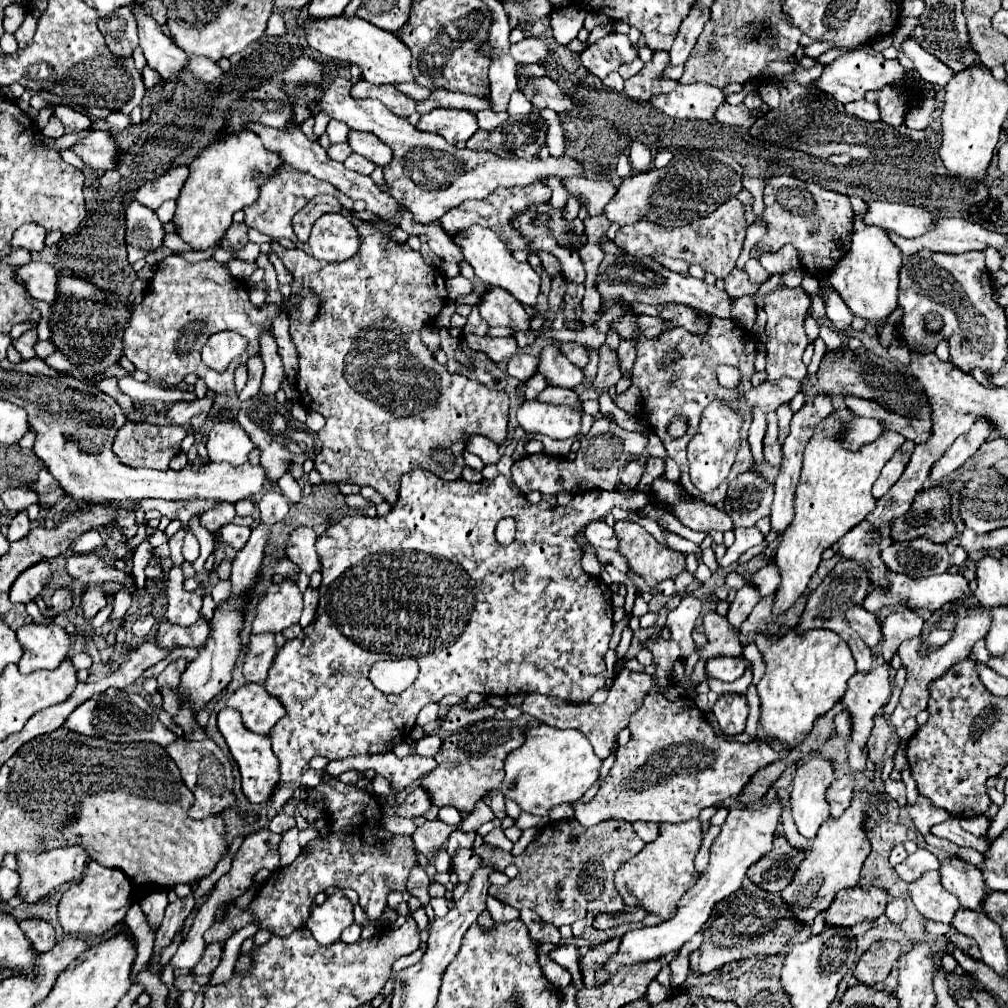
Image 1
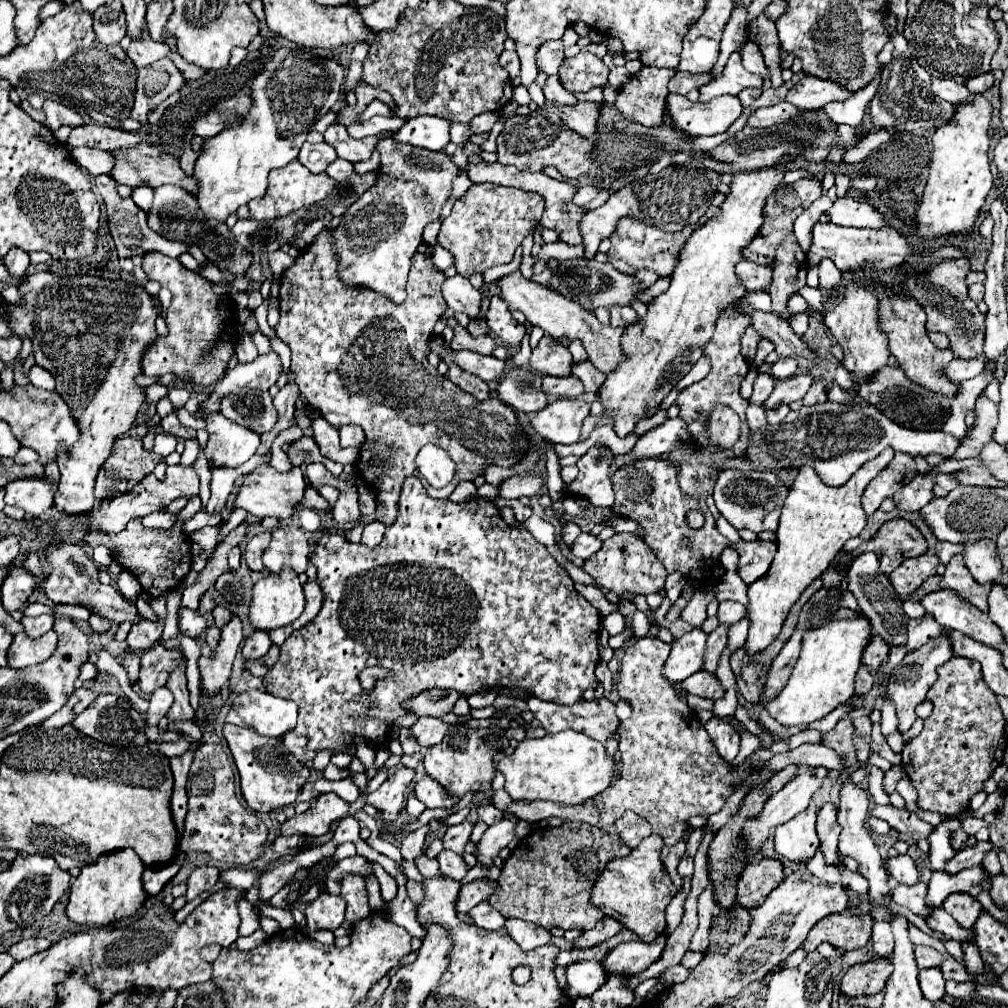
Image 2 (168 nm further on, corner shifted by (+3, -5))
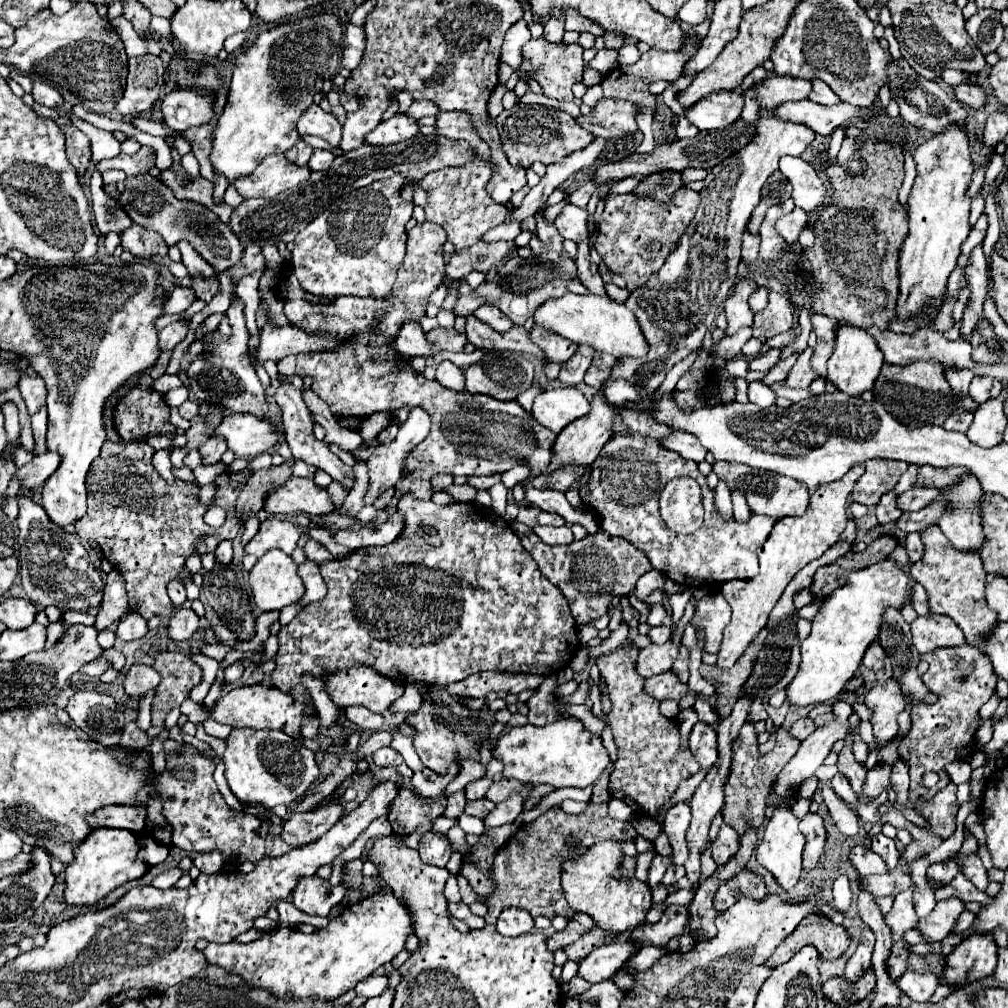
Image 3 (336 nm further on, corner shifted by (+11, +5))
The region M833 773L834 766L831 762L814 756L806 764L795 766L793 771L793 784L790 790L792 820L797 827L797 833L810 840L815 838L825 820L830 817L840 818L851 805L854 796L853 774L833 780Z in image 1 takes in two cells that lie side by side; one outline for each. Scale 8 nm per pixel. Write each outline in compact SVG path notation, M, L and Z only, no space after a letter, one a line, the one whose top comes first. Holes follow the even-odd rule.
M814 756L806 764L800 767L795 766L793 771L793 784L790 790L792 820L795 827L797 827L797 833L810 840L815 838L823 822L830 818L830 810L826 802L826 791L834 781L833 773L834 766L831 765L831 762Z
M853 774L832 781L826 791L826 802L829 806L830 817L840 818L849 808L854 796Z

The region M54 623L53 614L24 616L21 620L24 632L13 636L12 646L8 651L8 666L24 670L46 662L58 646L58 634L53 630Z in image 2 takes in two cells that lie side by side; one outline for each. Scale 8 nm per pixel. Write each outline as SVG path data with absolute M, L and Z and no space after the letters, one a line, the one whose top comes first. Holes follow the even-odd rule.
M43 614L39 617L27 617L24 616L21 620L21 624L24 626L24 632L29 637L38 638L53 630L55 623L55 616L53 614Z
M51 630L41 637L29 637L25 632L13 636L12 646L8 651L8 666L24 670L46 662L58 646L57 631Z

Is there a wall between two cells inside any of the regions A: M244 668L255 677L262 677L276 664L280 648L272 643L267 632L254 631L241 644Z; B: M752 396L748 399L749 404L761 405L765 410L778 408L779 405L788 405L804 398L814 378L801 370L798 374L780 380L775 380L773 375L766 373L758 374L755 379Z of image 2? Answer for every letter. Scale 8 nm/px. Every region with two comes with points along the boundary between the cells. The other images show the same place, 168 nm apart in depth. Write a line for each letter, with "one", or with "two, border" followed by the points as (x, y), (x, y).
A: two, border (272, 643), (259, 658), (250, 658), (244, 661)
B: two, border (775, 380), (771, 392), (762, 405)

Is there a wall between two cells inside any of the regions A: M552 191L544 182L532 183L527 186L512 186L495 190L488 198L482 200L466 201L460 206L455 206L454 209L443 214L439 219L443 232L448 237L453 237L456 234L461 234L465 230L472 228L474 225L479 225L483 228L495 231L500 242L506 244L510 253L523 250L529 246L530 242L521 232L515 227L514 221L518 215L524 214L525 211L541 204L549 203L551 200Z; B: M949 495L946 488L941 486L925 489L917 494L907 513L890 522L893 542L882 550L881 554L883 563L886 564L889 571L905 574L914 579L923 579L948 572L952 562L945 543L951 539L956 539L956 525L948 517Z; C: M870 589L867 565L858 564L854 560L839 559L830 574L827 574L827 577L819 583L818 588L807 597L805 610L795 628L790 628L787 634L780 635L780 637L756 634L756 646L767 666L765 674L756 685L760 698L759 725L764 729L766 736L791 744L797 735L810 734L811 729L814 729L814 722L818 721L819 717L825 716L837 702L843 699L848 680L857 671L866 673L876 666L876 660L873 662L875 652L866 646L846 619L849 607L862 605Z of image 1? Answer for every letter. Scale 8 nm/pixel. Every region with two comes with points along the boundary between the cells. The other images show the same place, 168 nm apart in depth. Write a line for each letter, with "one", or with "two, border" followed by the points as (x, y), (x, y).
A: one
B: two, border (893, 541), (910, 541), (923, 536), (933, 542), (944, 543)
C: two, border (795, 628), (797, 631), (820, 627), (832, 629), (848, 646), (858, 670)

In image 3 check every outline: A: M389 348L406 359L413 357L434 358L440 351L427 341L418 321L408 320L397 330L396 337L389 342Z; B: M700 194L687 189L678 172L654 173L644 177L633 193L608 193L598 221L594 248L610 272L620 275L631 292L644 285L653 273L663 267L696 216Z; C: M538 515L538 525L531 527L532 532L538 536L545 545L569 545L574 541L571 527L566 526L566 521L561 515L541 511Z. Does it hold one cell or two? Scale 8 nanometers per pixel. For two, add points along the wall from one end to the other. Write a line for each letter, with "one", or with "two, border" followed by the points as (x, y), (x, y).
A: one
B: two, border (684, 186), (678, 188), (666, 201), (632, 193)
C: two, border (538, 524), (552, 526), (565, 525)

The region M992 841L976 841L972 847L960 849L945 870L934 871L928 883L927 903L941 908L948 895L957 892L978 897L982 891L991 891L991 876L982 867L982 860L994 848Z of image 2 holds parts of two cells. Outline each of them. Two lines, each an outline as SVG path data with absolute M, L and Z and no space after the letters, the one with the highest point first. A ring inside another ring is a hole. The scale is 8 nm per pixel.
M976 841L972 847L960 849L950 861L948 861L945 870L947 873L958 873L960 870L969 869L974 865L982 863L984 856L988 851L994 848L992 841Z
M982 864L974 865L958 873L947 870L934 871L928 883L927 903L934 908L941 908L948 895L957 892L978 897L982 891L991 891L991 876Z

